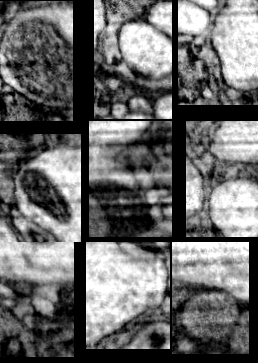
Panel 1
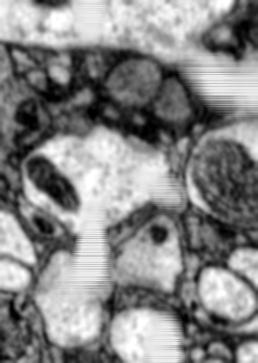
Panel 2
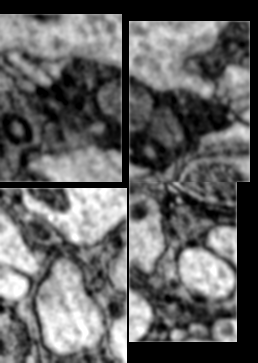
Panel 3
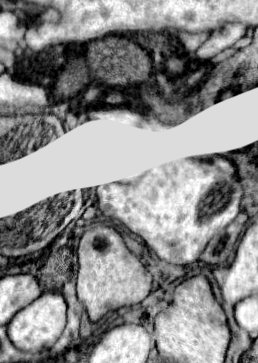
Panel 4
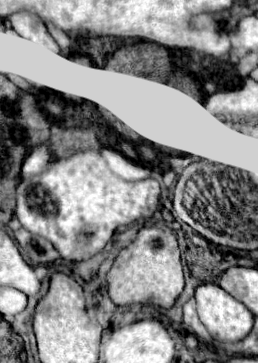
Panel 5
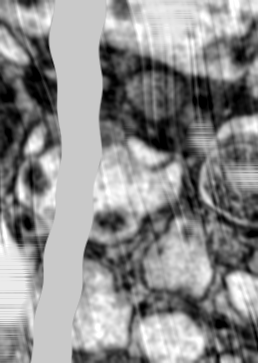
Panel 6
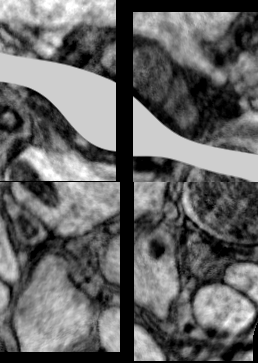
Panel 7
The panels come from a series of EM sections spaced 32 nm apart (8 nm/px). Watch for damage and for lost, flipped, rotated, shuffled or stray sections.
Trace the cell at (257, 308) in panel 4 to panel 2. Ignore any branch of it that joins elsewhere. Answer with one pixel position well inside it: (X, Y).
(7, 275)

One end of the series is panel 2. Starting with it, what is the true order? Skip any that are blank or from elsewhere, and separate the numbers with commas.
2, 1, 7, 3, 4, 5, 6

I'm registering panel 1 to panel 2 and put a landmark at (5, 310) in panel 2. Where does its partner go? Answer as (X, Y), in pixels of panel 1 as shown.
(182, 51)

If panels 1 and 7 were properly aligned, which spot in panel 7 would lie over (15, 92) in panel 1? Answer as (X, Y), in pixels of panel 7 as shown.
(198, 229)

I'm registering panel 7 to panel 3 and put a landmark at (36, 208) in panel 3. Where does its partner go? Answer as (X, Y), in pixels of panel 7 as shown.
(26, 200)

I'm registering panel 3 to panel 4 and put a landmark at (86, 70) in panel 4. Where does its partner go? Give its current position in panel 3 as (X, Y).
(153, 123)

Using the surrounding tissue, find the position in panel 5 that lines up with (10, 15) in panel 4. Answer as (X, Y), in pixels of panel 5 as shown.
(245, 21)

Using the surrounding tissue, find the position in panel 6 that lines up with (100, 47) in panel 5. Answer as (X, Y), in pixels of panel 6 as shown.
(123, 65)

